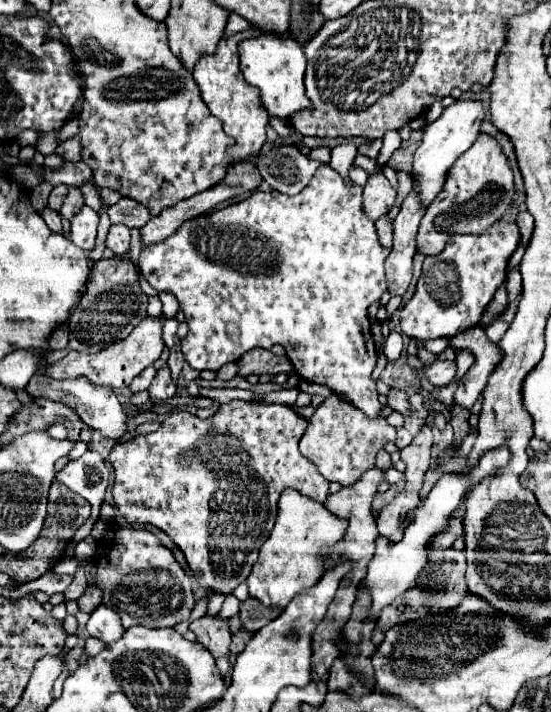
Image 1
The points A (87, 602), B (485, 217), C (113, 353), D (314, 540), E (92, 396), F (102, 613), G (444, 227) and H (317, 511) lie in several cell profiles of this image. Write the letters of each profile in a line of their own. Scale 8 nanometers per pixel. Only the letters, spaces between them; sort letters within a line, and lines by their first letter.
A
B G
C
D H
E
F

